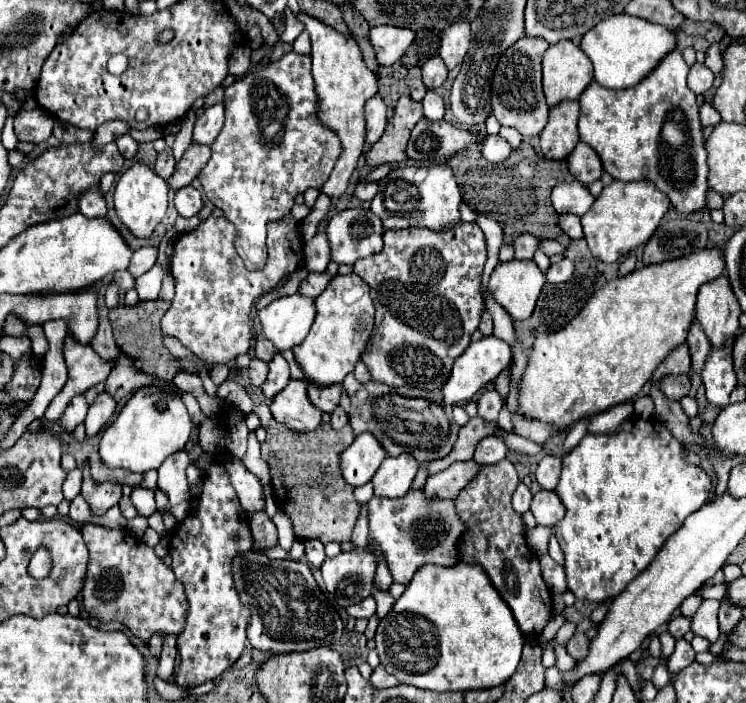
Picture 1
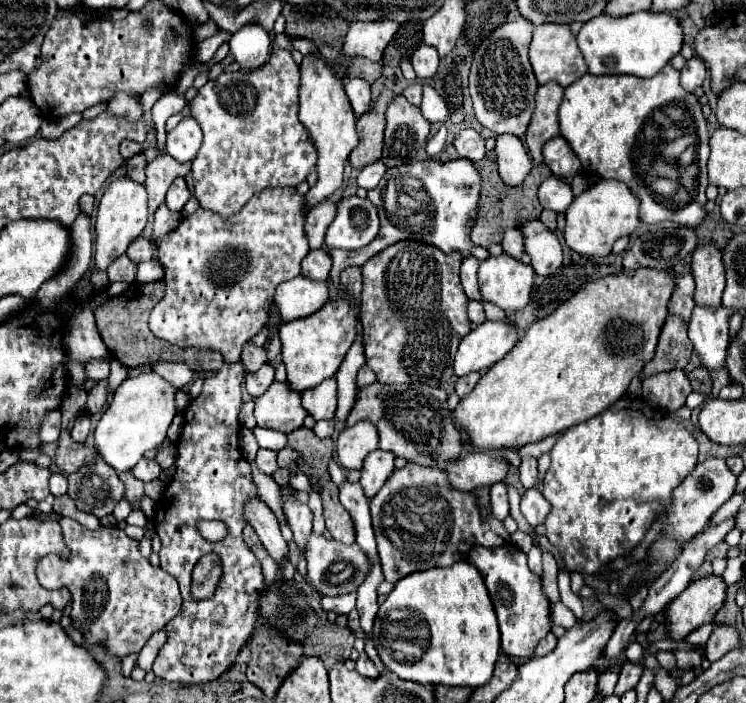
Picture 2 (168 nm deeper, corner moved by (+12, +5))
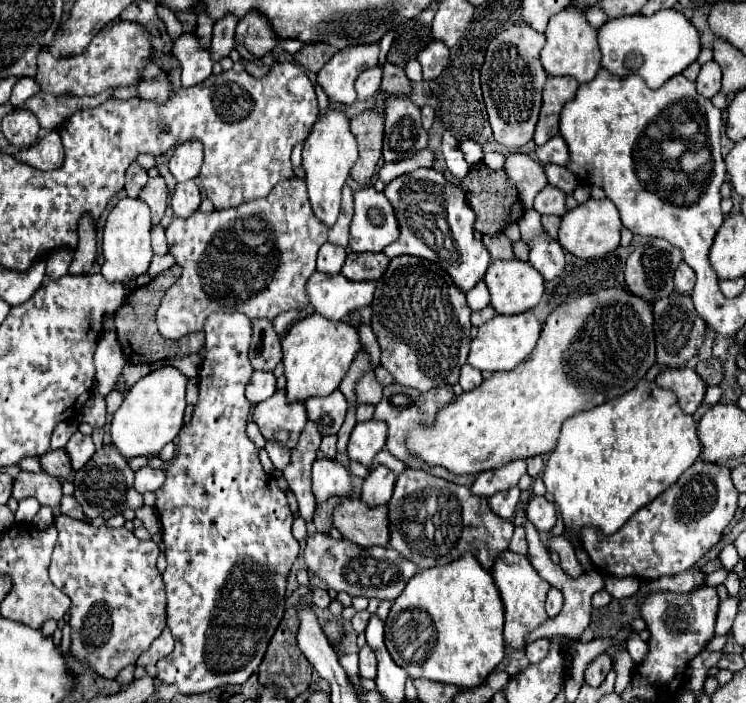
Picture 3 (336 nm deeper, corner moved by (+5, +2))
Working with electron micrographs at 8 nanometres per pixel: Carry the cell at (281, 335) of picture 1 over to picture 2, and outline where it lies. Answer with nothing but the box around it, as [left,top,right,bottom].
[276,276,328,322]

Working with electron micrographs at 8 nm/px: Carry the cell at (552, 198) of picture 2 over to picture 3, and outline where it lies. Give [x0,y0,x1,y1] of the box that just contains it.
[535,187,565,215]

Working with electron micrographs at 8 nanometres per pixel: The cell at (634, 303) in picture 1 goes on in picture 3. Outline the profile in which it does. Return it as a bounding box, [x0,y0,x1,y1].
[407,287,655,475]

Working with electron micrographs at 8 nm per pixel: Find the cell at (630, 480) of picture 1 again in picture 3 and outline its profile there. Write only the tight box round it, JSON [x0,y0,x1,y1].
[543,379,701,543]

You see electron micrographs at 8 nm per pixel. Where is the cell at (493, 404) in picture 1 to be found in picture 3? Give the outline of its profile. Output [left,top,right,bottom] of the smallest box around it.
[459,365,483,391]

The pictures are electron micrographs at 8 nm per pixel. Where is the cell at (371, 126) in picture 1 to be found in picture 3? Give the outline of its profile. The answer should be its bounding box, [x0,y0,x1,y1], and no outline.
[355,67,381,101]

